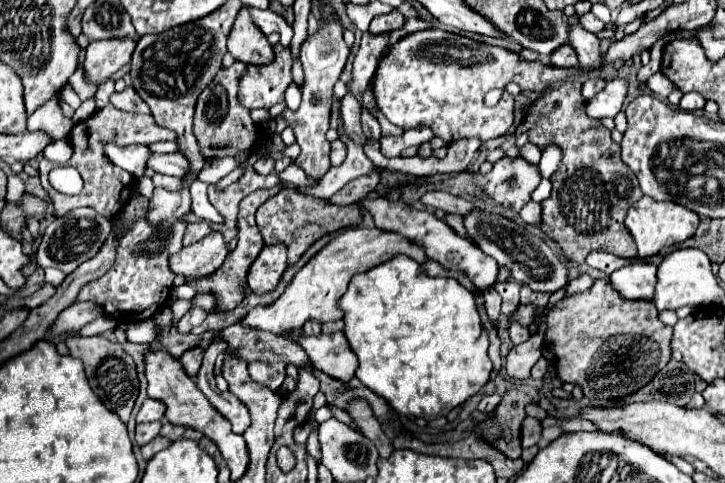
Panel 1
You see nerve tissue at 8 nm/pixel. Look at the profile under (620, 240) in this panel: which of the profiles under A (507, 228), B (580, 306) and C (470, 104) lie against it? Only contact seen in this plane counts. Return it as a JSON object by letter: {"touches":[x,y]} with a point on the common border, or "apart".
{"A":{"touches":[544,235]},"B":"apart","C":{"touches":[552,87]}}

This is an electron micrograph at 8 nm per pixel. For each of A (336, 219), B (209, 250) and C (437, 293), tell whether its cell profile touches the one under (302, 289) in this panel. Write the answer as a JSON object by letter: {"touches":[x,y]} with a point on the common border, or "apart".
{"A":{"touches":[349,226]},"B":"apart","C":{"touches":[369,269]}}

